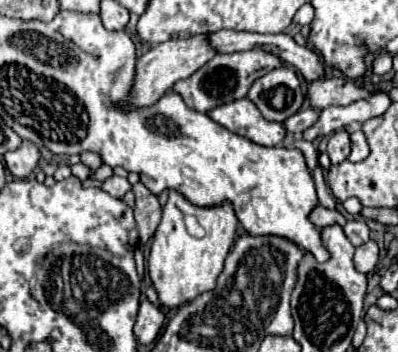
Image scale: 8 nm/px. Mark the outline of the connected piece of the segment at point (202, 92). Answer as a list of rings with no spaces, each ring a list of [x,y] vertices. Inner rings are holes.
[[[263,49],[239,51],[239,53],[229,53],[229,55],[217,53],[207,65],[203,65],[199,71],[195,71],[189,79],[177,81],[173,85],[173,93],[181,95],[189,109],[207,113],[209,109],[213,109],[221,103],[231,103],[235,99],[245,97],[249,87],[255,83],[255,79],[267,75],[267,71],[273,71],[277,67],[283,67],[283,61],[275,53],[263,51]],[[207,83],[211,83],[211,85],[207,85]]]

